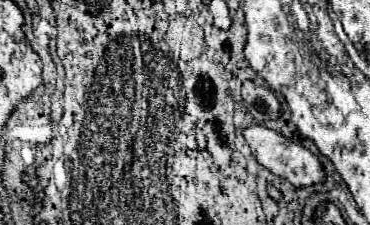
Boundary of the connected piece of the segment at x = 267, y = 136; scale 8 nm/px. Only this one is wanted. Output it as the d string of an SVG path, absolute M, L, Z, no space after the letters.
M250 125L244 129L244 139L252 149L252 155L258 159L260 165L264 165L266 169L270 169L272 173L288 179L294 187L300 185L314 185L318 181L324 181L324 171L320 167L320 161L300 143L294 143L290 139L286 139L284 135L264 127L264 125Z

